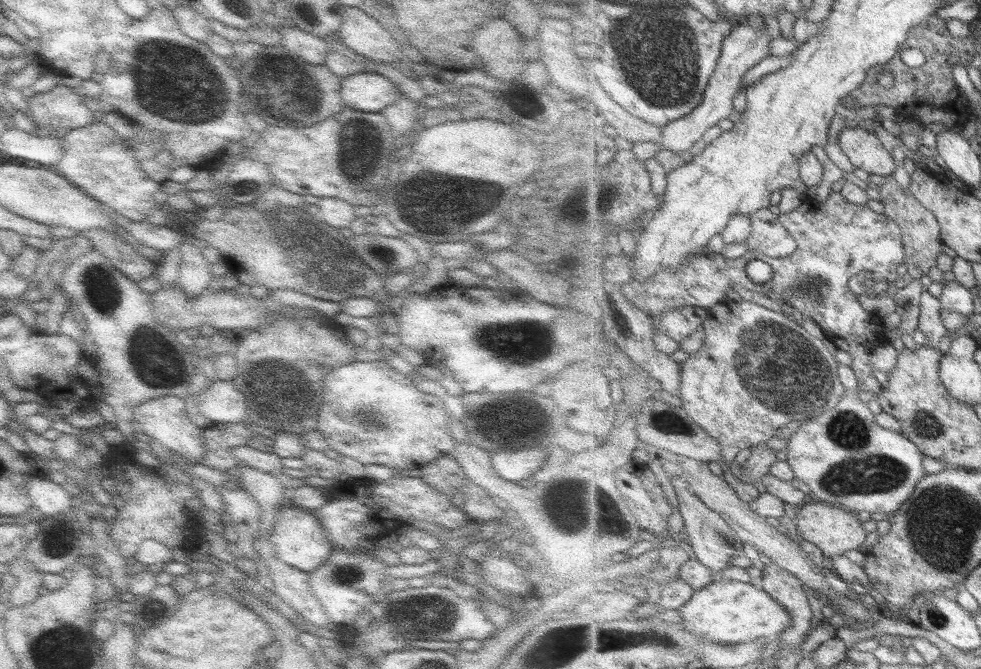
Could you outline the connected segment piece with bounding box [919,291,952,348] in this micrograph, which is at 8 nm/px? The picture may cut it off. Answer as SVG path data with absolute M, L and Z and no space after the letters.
M926 291L921 300L919 329L927 337L927 345L932 348L940 348L942 340L952 333L942 320L942 311L944 311L944 306L941 298L936 298Z

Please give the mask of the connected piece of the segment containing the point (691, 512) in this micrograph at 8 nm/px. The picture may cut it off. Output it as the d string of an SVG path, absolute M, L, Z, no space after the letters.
M680 476L671 479L675 487L679 500L678 509L685 519L684 531L689 536L689 542L695 552L694 558L703 562L714 570L714 574L719 579L722 572L734 566L734 558L743 553L742 544L740 543L738 533L726 522L726 519L716 510L712 510L692 488L690 484Z

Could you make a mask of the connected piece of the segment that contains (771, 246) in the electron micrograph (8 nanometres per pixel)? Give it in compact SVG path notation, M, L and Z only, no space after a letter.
M770 208L756 212L751 218L753 231L747 242L749 250L772 258L788 258L797 251L798 241Z

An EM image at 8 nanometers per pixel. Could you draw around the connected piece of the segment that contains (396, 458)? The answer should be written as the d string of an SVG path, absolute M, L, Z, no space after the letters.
M361 357L336 368L324 380L324 404L318 412L318 431L334 456L352 457L364 465L414 469L448 454L454 448L450 416L442 400L424 394L390 362Z

